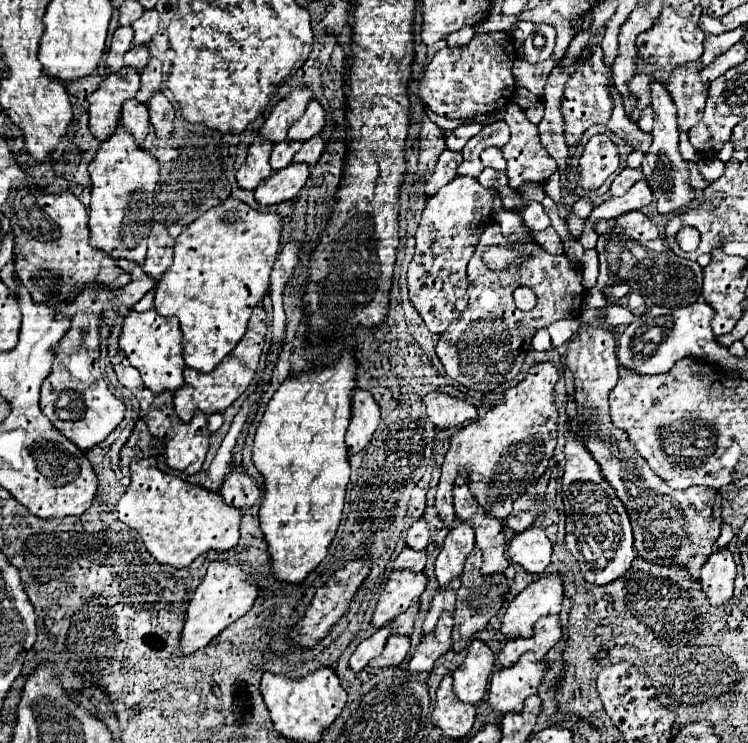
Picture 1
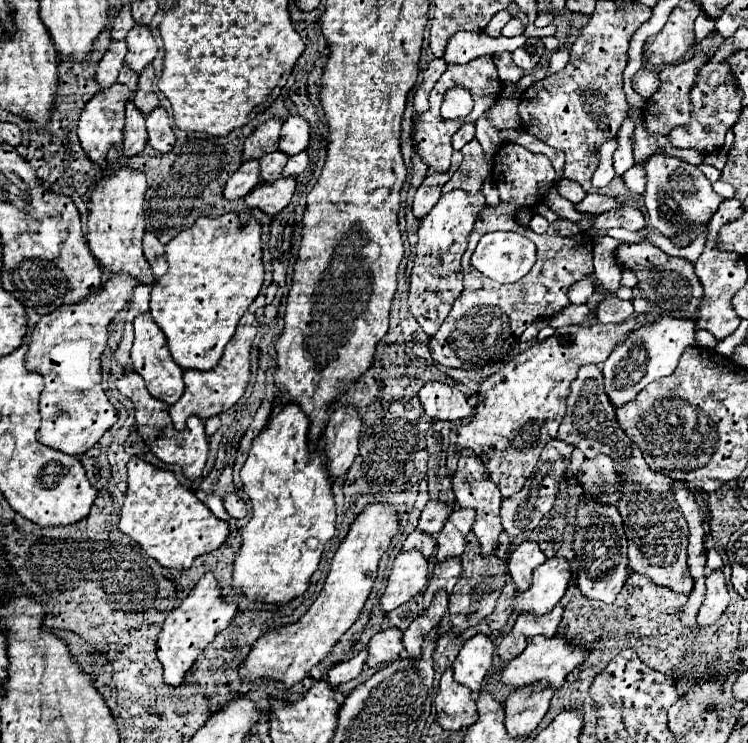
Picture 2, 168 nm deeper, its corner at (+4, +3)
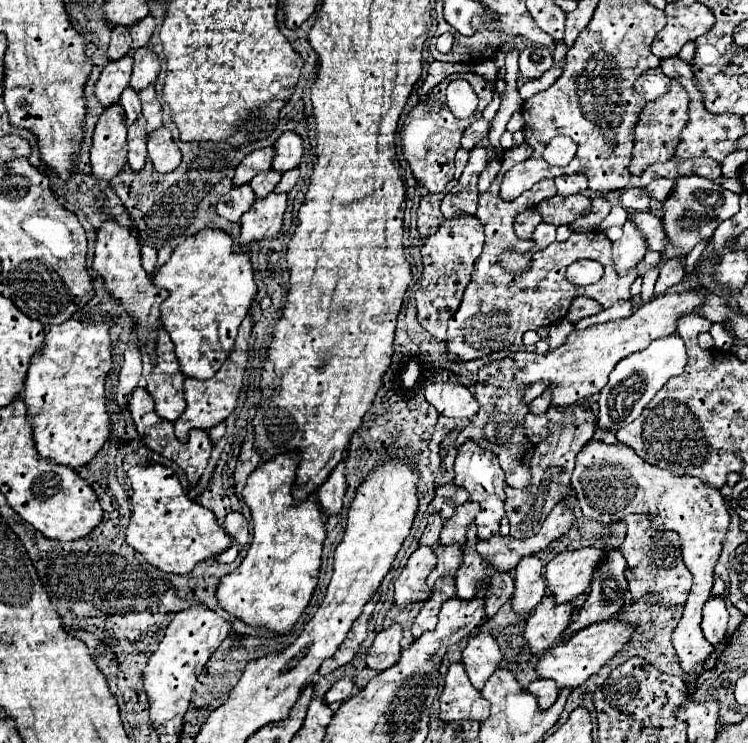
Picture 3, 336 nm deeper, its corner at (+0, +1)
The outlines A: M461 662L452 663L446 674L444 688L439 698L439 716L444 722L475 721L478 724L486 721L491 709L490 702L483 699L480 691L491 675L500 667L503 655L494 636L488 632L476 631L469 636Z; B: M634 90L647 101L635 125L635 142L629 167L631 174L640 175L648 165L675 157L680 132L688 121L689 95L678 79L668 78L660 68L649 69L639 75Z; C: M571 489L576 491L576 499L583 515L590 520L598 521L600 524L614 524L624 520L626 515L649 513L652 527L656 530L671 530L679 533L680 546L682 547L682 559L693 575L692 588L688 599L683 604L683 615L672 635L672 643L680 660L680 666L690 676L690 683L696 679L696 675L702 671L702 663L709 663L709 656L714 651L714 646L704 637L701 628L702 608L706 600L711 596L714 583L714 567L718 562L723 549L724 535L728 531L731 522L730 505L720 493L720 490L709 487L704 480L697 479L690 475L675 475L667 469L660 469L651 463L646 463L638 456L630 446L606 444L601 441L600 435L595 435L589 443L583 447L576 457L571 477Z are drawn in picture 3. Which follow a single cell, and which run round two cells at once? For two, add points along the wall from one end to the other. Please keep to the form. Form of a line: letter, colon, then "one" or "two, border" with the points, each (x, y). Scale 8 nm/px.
A: two, border (461, 662), (469, 682), (479, 691)
B: two, border (671, 78), (667, 90), (654, 100), (647, 102)
C: one

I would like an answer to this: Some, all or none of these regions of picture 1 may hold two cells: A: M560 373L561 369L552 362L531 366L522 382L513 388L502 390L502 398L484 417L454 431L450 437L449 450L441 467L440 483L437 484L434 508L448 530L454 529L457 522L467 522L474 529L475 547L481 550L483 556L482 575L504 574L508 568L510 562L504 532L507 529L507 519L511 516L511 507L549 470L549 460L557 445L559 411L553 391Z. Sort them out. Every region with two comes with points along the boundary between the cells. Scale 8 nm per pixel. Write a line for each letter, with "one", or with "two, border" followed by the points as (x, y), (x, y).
A: two, border (458, 521), (452, 506), (452, 488), (453, 481), (464, 471), (473, 499), (504, 529)

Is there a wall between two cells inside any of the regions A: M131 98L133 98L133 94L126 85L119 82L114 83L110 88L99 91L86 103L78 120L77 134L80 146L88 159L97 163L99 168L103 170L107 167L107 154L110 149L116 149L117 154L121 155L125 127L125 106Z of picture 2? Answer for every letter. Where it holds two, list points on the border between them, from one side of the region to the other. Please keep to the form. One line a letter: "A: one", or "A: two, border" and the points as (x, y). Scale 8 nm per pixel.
A: one

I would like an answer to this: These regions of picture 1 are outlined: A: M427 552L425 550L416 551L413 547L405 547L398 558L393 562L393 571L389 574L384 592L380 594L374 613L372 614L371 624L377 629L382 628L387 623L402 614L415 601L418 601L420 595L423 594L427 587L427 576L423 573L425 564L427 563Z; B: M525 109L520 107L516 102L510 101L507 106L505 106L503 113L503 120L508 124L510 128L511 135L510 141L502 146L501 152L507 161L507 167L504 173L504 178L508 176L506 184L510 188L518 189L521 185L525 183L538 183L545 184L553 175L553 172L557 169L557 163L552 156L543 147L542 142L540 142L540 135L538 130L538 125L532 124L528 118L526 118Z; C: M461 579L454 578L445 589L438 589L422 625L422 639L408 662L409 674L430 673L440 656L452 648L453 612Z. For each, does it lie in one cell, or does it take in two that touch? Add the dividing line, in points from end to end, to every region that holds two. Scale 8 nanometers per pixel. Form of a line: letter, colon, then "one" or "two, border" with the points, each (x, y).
A: two, border (393, 571), (408, 569), (414, 572), (422, 572)
B: one
C: two, border (452, 615), (449, 612), (444, 612), (435, 623), (433, 629), (426, 635), (422, 635)

